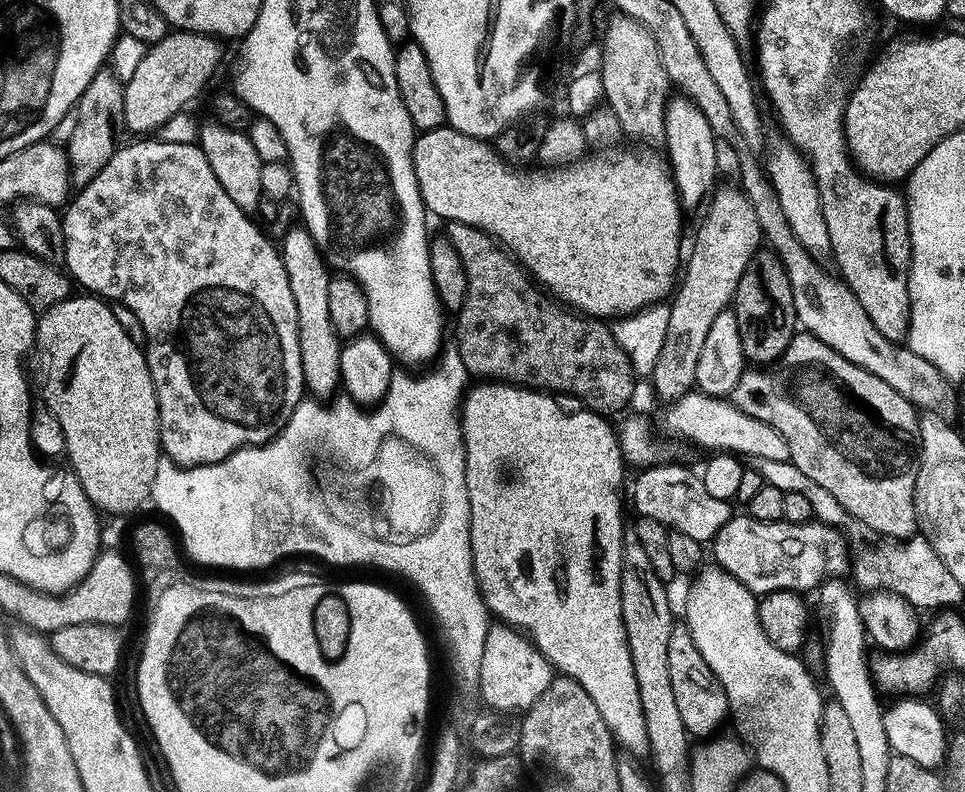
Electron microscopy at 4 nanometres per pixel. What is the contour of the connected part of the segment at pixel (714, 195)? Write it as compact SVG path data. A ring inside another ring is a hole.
M717 187L711 193L703 212L704 221L696 232L692 253L689 256L687 253L678 287L671 297L672 305L669 306L668 316L666 312L666 319L662 324L662 339L650 373L657 398L666 400L665 402L676 401L693 391L698 354L702 352L702 342L706 340L710 322L714 322L716 315L731 305L742 270L762 244L758 214L754 214L754 206L750 206L746 194L739 187Z

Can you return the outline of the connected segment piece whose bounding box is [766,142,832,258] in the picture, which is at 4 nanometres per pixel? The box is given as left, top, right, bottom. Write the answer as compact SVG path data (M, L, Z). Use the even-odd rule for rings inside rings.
M788 142L783 143L776 144L773 148L771 145L767 149L766 173L768 180L774 194L778 194L782 214L786 214L786 222L790 226L794 238L798 238L800 245L811 255L822 258L831 253L832 247L830 246L830 234L826 230L826 220L822 218L820 195L812 173L812 165L808 163L808 158L801 149L792 147Z

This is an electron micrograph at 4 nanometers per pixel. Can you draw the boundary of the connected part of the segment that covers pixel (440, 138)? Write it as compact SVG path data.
M447 126L431 128L429 132L420 132L416 143L412 146L412 165L420 187L420 196L424 200L425 209L433 217L434 215L441 216L444 222L469 224L488 233L527 269L533 281L545 293L551 294L561 305L589 318L631 316L633 312L642 312L645 308L655 305L657 303L655 300L662 299L664 295L667 297L673 291L674 281L677 279L678 269L682 264L682 252L680 256L681 198L676 190L672 169L663 155L655 156L652 152L631 152L628 148L612 148L609 152L602 153L601 156L583 156L568 162L565 168L513 166L499 155L491 143L478 140L474 136L467 136Z

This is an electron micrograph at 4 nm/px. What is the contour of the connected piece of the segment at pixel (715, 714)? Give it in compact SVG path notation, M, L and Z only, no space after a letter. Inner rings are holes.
M682 620L673 623L667 642L667 669L670 670L671 689L682 716L684 728L691 737L710 735L728 716L728 700L705 659L699 654L690 637L687 624Z

